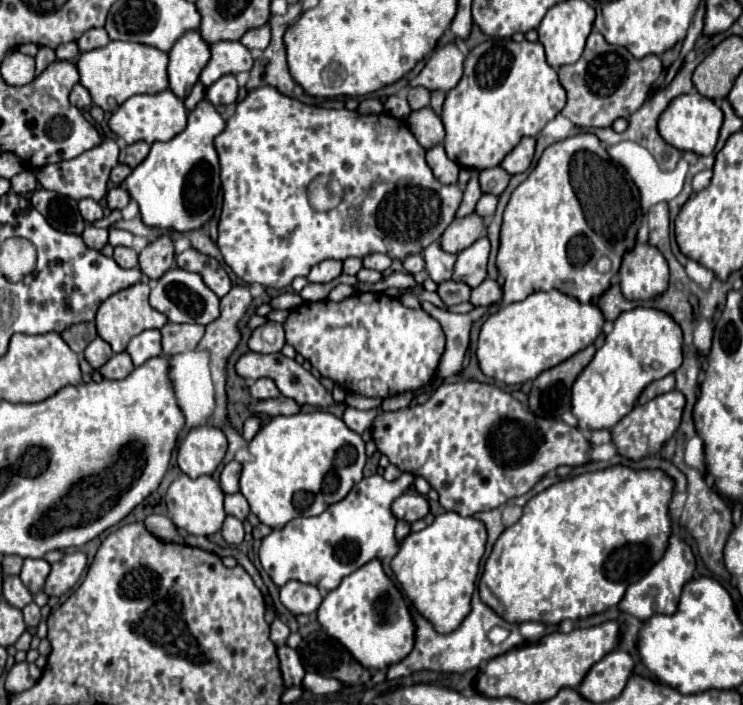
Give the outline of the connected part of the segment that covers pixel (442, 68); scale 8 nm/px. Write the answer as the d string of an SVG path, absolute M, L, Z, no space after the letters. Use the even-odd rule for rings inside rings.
M438 43L418 77L409 81L409 87L426 87L428 91L450 91L462 79L464 55L456 43Z

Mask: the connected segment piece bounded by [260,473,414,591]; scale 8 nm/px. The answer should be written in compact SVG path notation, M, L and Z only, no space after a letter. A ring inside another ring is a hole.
M404 473L394 483L382 475L364 477L340 503L330 505L318 517L292 519L284 529L274 529L260 545L260 561L272 581L282 587L286 581L296 579L308 585L324 585L324 591L332 591L338 583L366 565L370 559L394 557L398 553L398 539L394 535L396 519L390 511L390 503L402 495L414 475Z

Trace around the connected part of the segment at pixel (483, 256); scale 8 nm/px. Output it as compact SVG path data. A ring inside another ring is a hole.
M480 237L470 247L462 249L458 253L458 259L454 263L452 281L466 283L470 289L478 287L486 279L486 265L490 255L490 241L488 237Z

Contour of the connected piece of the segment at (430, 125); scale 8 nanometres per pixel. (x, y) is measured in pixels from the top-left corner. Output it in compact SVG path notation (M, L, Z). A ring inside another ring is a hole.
M430 107L412 111L410 117L406 119L406 123L408 123L412 135L418 139L418 143L424 149L430 149L444 141L444 135L446 135L444 125L442 125L440 117Z

